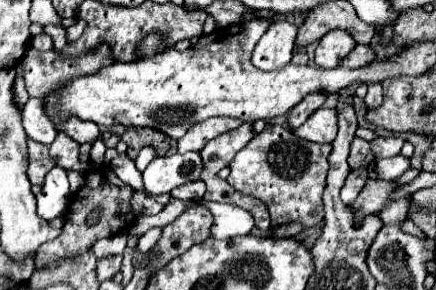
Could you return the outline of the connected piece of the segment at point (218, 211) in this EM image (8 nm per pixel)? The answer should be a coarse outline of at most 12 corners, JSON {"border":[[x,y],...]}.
{"border":[[204,205],[215,217],[211,235],[231,239],[255,227],[253,217],[237,205]]}

